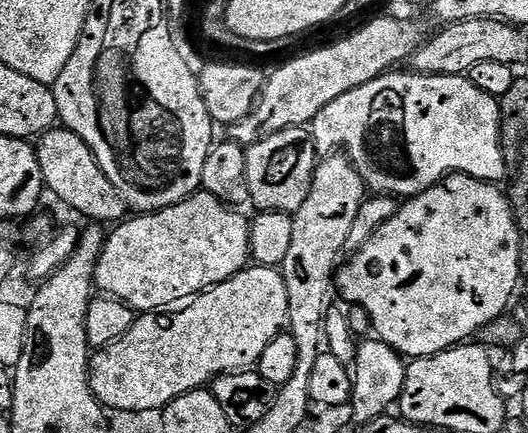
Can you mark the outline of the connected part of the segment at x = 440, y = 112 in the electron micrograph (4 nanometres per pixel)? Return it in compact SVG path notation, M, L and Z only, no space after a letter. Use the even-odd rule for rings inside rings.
M398 74L381 75L368 81L368 85L360 85L344 93L344 97L336 97L336 101L324 105L312 124L314 144L319 152L334 153L341 148L375 195L413 197L435 187L447 175L467 175L486 183L501 184L501 179L505 180L508 175L508 160L502 145L499 100L484 93L484 89L476 89L466 75Z

